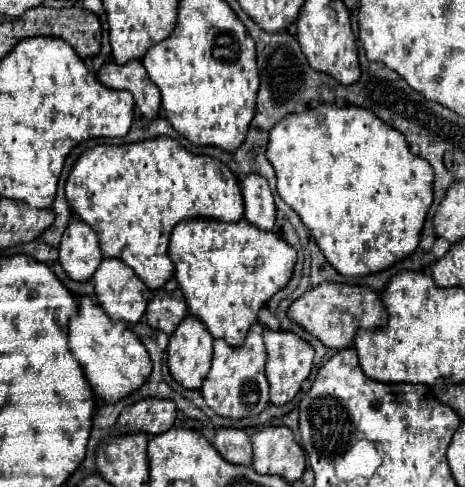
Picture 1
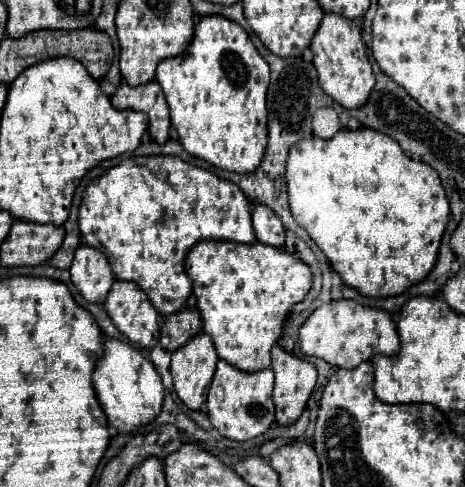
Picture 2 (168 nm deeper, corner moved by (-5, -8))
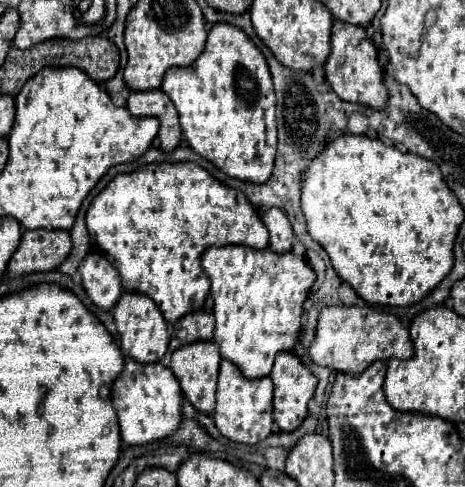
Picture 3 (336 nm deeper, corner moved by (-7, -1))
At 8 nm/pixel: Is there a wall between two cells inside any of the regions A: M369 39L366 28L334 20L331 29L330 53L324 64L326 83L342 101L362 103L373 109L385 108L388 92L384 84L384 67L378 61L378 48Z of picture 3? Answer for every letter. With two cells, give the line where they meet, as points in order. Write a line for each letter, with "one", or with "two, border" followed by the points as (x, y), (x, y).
A: one

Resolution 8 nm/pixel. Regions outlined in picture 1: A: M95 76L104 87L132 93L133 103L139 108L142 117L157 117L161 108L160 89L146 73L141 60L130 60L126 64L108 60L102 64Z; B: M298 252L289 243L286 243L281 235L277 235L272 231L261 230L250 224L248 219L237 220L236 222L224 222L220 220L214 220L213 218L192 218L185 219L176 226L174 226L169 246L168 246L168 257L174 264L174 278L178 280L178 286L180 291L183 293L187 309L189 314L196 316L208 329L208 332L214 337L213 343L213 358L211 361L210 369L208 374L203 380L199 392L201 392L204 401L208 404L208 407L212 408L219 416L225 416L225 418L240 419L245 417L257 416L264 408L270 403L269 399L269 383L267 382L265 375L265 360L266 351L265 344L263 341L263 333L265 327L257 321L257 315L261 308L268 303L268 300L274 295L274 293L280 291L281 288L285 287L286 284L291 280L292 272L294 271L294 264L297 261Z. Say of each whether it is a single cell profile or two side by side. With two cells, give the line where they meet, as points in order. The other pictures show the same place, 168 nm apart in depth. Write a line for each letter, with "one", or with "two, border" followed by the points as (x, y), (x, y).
A: one
B: two, border (256, 321), (249, 327), (243, 341), (238, 345), (231, 345), (222, 337), (214, 339)

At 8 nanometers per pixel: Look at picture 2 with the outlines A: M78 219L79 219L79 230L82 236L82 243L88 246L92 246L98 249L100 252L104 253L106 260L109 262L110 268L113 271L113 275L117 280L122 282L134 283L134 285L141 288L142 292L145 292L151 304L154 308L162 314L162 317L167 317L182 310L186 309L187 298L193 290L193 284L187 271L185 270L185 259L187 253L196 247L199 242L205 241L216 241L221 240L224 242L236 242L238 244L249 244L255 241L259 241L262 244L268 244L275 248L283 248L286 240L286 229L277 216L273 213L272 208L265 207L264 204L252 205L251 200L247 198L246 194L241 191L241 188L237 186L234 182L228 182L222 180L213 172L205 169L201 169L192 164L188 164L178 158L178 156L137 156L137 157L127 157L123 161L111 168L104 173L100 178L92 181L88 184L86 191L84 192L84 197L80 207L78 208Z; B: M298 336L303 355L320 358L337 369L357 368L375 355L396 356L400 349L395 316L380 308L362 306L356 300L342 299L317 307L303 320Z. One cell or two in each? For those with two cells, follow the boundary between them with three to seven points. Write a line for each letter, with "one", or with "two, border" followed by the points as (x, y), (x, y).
A: two, border (253, 206), (251, 209), (251, 223), (256, 240)
B: one

